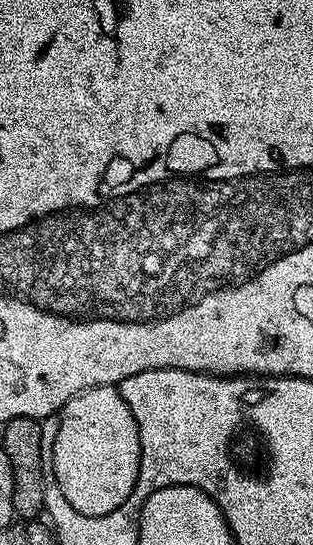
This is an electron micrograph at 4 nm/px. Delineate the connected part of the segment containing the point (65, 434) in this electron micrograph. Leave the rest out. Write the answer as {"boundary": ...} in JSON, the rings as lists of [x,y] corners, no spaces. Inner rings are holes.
{"boundary":[[[110,384],[89,387],[70,398],[58,414],[53,473],[65,500],[85,516],[100,517],[125,506],[139,477],[139,427],[123,395]]]}

